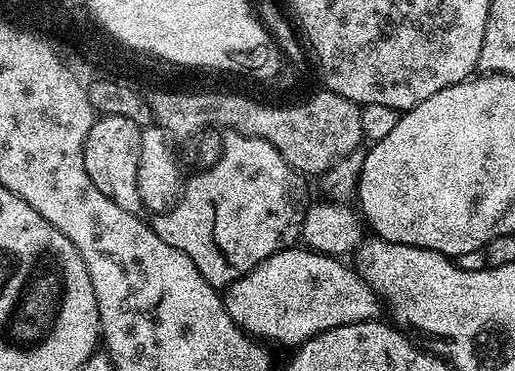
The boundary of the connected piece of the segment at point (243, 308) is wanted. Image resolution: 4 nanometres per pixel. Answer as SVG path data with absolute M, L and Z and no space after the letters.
M300 245L286 246L285 249L267 256L251 272L239 280L224 287L223 301L231 320L240 330L250 334L266 344L296 348L307 339L327 332L331 328L343 328L347 324L359 324L380 319L383 314L383 303L377 293L361 279L356 269L344 266L340 257L319 254Z

